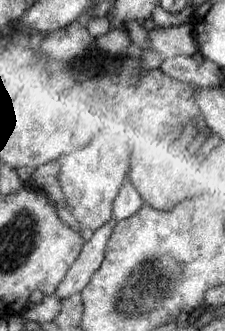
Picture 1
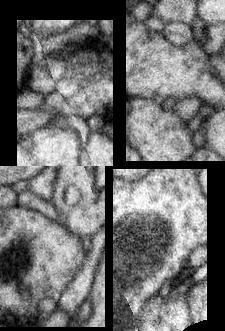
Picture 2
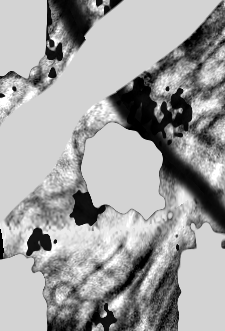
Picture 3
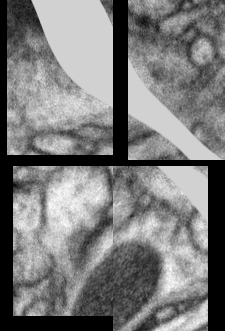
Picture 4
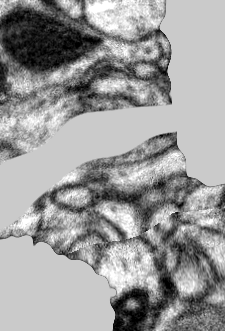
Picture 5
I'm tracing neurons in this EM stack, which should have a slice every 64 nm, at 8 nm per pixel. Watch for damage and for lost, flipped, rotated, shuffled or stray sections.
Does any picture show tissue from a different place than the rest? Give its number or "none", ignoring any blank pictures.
none

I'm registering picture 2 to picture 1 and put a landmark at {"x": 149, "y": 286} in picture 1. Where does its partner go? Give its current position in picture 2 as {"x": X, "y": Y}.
{"x": 129, "y": 254}

